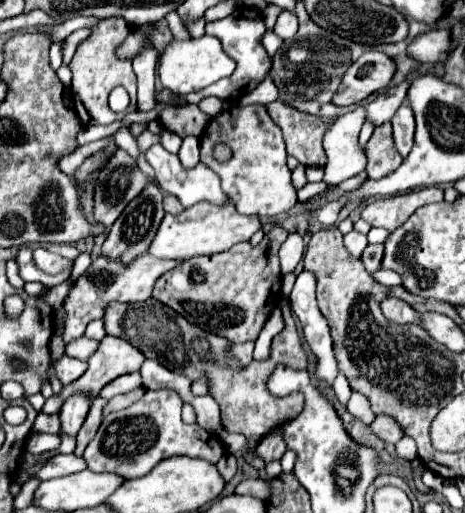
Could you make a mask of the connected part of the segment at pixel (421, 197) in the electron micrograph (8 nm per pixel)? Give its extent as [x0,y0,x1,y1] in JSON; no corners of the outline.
[362,186,444,232]

